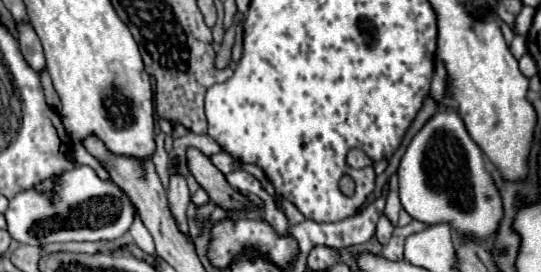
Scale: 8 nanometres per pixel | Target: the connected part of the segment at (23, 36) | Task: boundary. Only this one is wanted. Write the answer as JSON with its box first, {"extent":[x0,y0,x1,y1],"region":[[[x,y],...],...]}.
{"extent":[18,23,46,71],"region":[[[18,23],[18,43],[20,43],[20,51],[24,55],[24,59],[28,61],[28,65],[34,71],[40,71],[46,67],[46,59],[44,59],[44,51],[40,45],[40,39],[34,31],[32,25],[28,23]]]}

